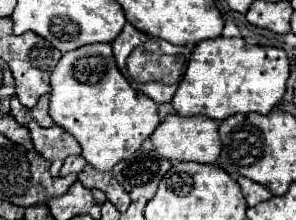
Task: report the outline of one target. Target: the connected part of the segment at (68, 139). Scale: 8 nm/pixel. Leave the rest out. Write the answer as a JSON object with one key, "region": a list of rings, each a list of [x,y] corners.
{"region":[[[30,121],[28,129],[30,129],[34,149],[50,161],[50,173],[54,177],[60,175],[60,167],[66,157],[80,155],[82,151],[78,141],[58,125],[40,127],[36,121]]]}

